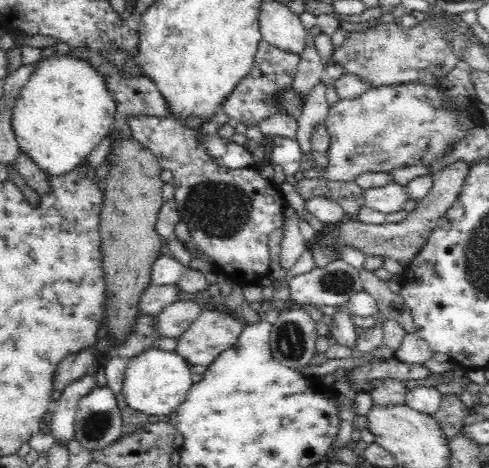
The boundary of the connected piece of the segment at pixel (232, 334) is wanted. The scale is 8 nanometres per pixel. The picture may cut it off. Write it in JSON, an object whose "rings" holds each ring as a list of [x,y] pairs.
{"rings":[[[203,310],[190,328],[177,339],[175,352],[191,365],[207,367],[224,350],[236,345],[244,328],[245,322],[237,315]]]}

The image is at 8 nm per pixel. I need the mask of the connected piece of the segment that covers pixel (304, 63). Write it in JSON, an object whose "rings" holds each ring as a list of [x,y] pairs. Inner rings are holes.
{"rings":[[[315,44],[306,47],[300,55],[297,74],[290,87],[299,96],[307,98],[312,88],[326,78],[325,64]]]}

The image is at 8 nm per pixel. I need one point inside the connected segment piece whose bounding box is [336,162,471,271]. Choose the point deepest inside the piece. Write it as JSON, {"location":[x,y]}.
{"location":[401,241]}

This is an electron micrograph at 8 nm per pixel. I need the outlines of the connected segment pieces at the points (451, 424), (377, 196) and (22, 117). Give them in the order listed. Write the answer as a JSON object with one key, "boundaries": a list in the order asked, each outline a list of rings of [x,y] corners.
{"boundaries":[[[[458,393],[441,394],[440,398],[438,413],[433,418],[449,441],[463,430],[463,420],[470,414],[470,408],[466,407]]],[[[394,182],[382,188],[365,190],[363,195],[365,206],[374,208],[385,215],[398,212],[403,208],[404,203],[411,199],[407,187]]],[[[60,47],[56,54],[36,63],[28,83],[18,95],[12,113],[12,126],[20,150],[25,152],[49,176],[70,172],[114,130],[117,106],[106,81],[83,58]]]]}

